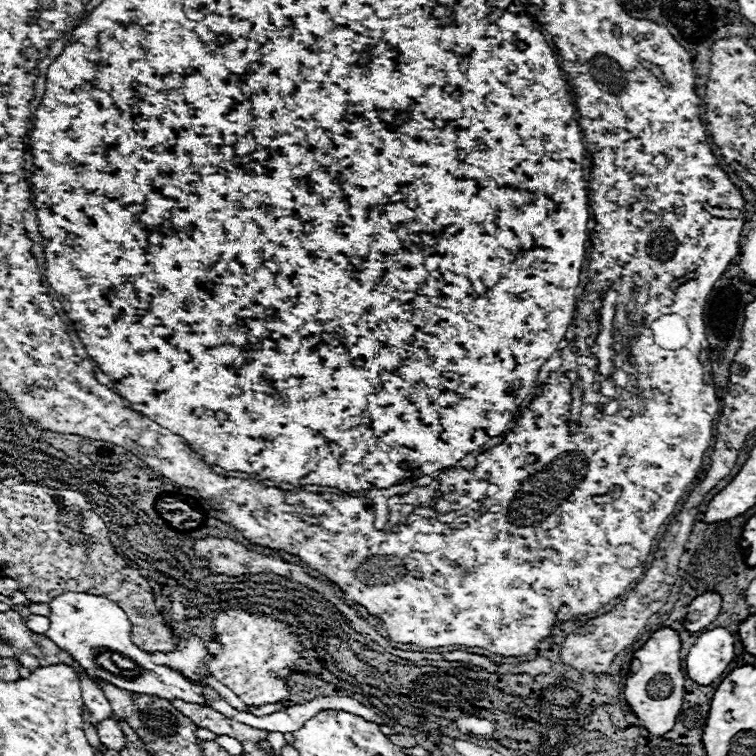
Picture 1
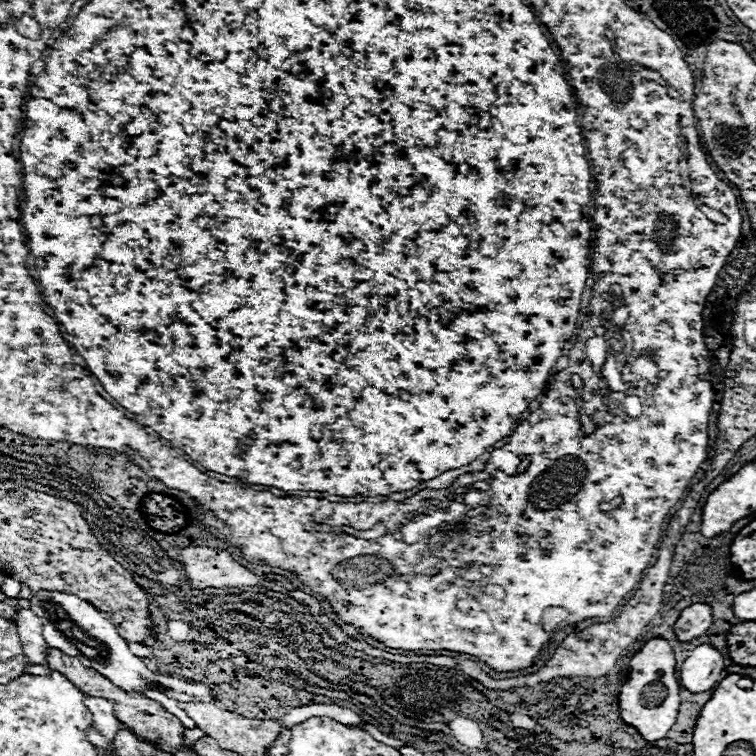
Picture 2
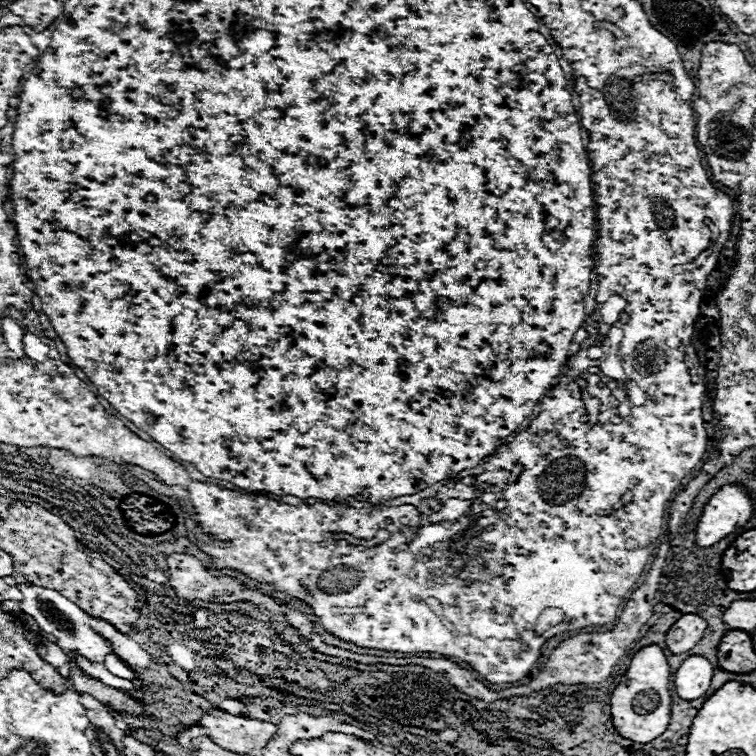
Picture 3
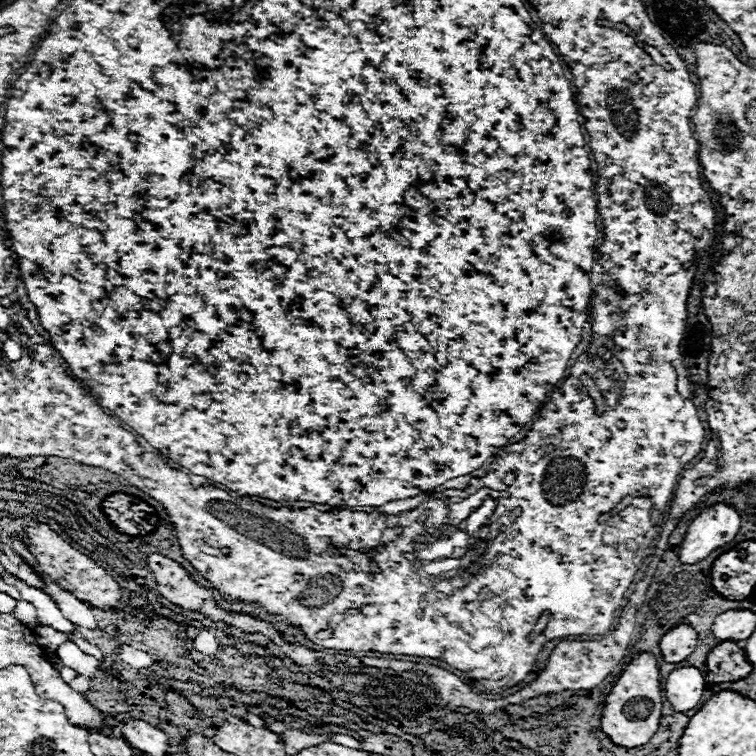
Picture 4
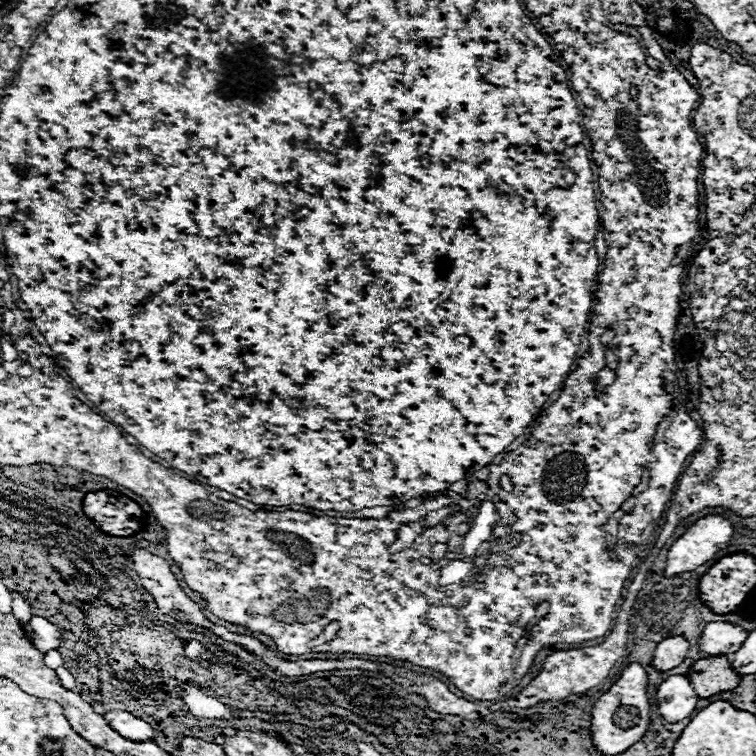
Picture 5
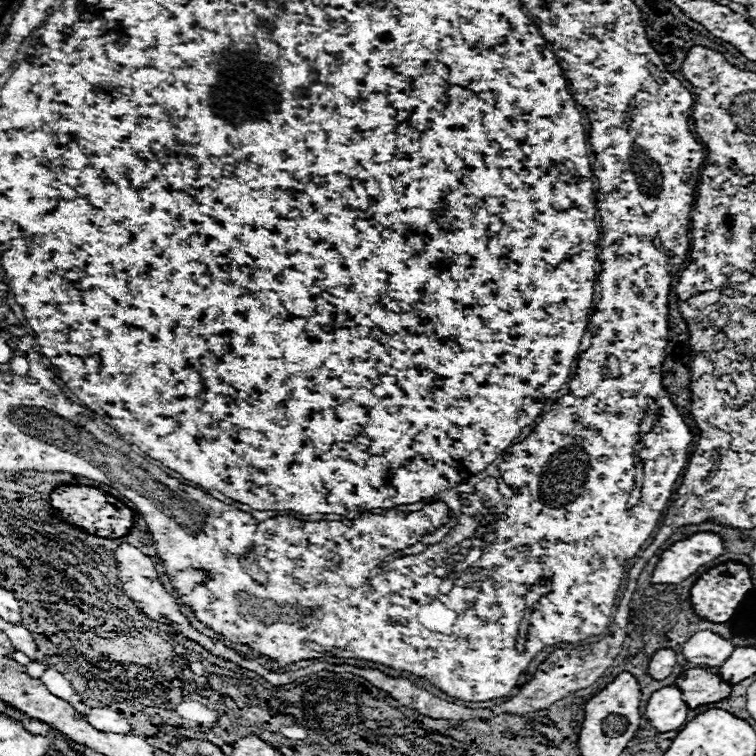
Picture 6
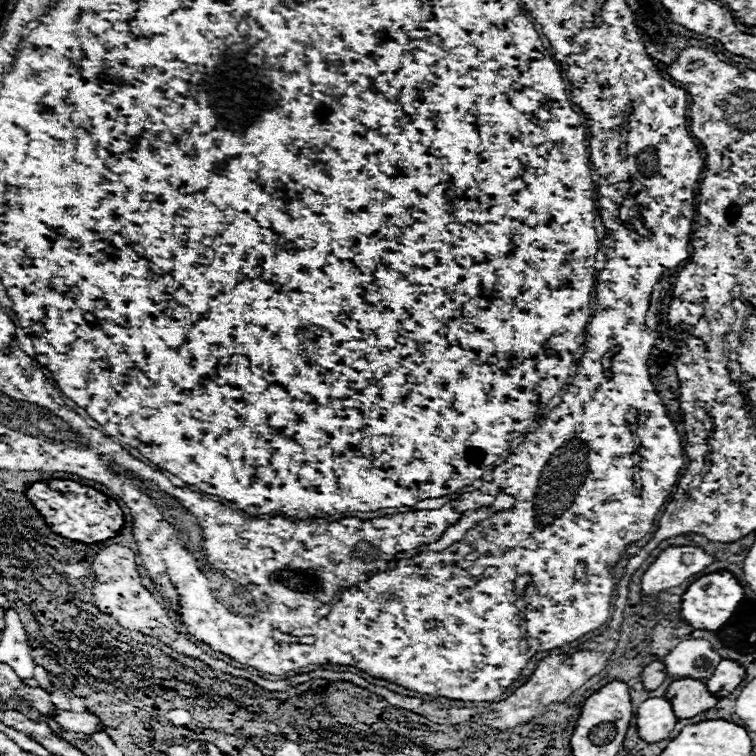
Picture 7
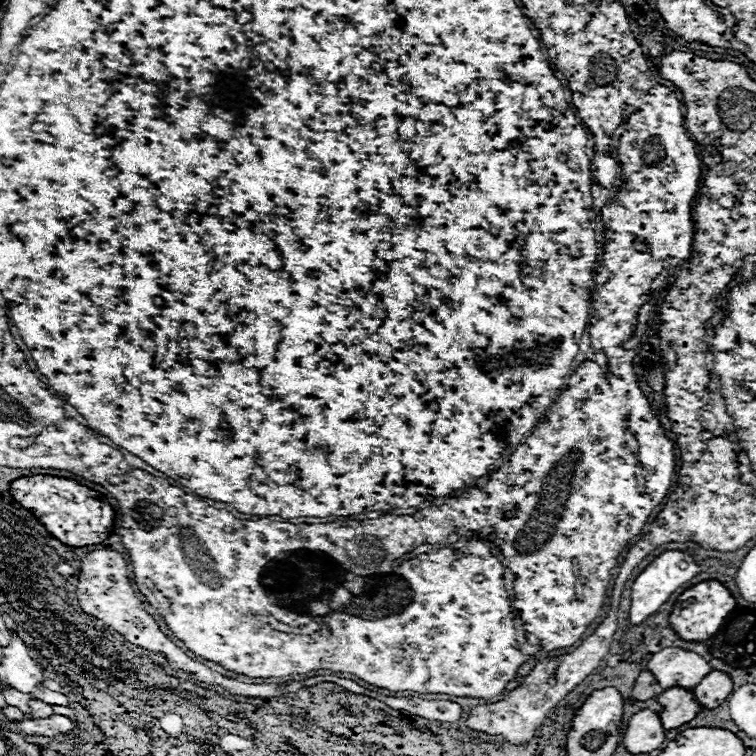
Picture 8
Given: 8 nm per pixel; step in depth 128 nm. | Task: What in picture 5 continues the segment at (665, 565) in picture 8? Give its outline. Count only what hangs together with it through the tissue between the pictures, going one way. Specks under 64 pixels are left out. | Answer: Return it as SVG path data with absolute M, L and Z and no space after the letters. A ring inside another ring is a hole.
M704 516L690 526L668 550L664 576L672 578L684 572L692 572L700 564L706 564L714 554L730 544L732 524L722 516Z

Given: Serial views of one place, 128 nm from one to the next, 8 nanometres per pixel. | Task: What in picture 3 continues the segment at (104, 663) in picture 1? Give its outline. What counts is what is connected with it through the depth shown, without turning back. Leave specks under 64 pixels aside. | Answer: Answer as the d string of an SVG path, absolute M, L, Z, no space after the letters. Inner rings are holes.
M16 584L16 588L22 592L22 612L30 614L38 626L44 632L50 632L58 638L58 646L68 654L70 650L78 650L82 656L86 656L92 662L104 662L106 654L112 654L112 648L106 644L106 640L94 632L88 624L88 616L82 608L78 608L74 602L66 600L60 592L54 592L50 588L40 588L40 586L30 586L30 584Z

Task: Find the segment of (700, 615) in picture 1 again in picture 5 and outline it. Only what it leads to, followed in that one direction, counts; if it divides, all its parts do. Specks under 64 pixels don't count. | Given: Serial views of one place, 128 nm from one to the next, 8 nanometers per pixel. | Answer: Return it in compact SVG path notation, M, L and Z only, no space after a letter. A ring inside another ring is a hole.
M672 636L670 640L662 640L654 652L654 662L652 662L654 668L658 672L666 672L666 670L676 668L678 664L684 662L688 648L690 648L690 644L682 636Z

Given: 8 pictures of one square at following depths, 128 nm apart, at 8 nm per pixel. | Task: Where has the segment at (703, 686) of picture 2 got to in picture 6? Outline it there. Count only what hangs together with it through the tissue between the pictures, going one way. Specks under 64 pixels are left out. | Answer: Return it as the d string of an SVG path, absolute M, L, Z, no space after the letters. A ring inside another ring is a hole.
M666 686L650 696L644 708L644 716L656 732L678 730L686 722L688 708L680 696L682 692L676 686Z

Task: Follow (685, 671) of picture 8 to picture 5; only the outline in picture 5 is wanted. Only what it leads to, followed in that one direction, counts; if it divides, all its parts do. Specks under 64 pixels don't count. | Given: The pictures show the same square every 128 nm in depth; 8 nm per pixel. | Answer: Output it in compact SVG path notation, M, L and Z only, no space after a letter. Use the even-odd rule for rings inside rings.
M710 622L702 630L698 648L704 656L728 656L742 646L746 636L746 630L736 628L728 622Z

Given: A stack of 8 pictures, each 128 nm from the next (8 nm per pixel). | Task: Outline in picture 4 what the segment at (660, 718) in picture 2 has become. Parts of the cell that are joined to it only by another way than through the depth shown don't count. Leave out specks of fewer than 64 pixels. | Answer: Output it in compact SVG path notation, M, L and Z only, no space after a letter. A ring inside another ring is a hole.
M642 652L638 654L622 672L612 692L606 696L600 726L602 732L616 744L624 748L634 748L646 744L654 732L658 730L658 720L662 716L662 694L660 694L660 678L658 664L654 654Z

